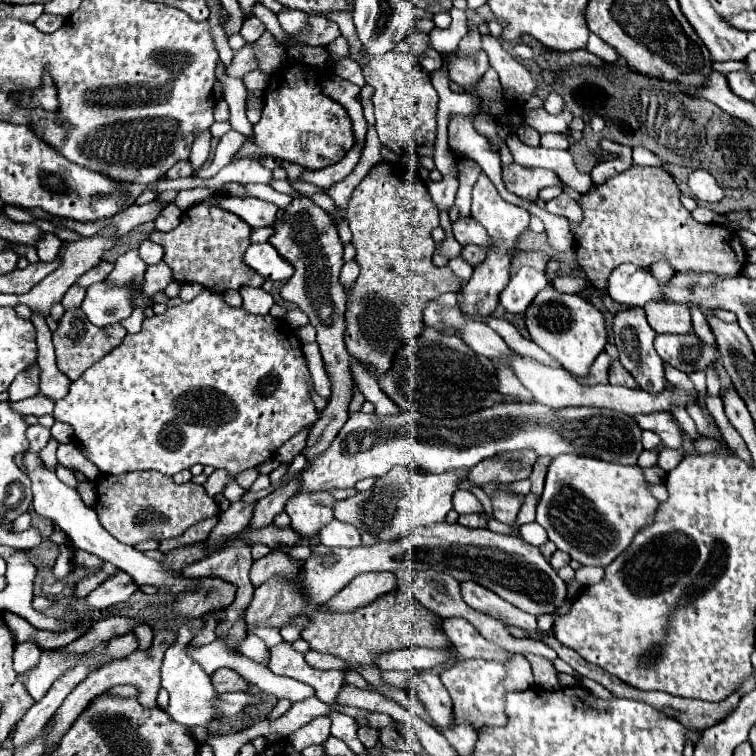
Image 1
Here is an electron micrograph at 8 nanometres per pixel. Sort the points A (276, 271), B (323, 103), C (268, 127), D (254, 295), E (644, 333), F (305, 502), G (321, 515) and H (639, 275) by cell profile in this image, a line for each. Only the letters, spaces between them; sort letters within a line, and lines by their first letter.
A
B C
D
E
F G
H

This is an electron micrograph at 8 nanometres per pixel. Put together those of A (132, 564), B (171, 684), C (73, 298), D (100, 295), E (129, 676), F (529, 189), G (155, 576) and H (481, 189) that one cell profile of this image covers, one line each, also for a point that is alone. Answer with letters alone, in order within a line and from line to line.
A G
B
C
D
E
F
H

